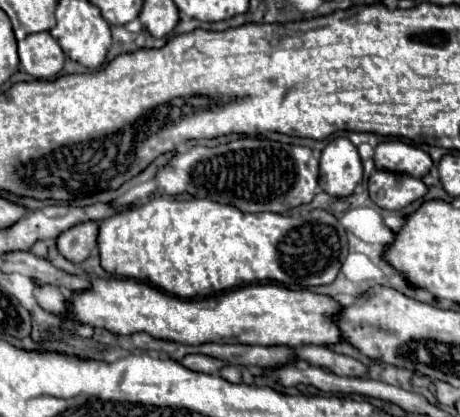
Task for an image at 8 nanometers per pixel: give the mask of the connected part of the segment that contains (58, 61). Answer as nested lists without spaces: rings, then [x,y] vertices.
[[[32,33],[18,43],[20,67],[36,79],[54,77],[64,65],[64,53],[50,33]]]

